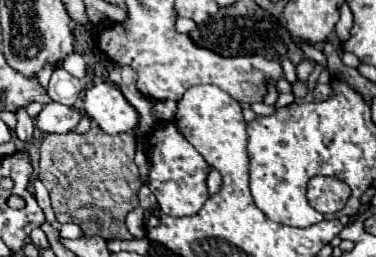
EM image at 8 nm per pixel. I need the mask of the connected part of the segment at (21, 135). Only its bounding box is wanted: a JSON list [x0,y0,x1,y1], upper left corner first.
[16,109,34,143]

